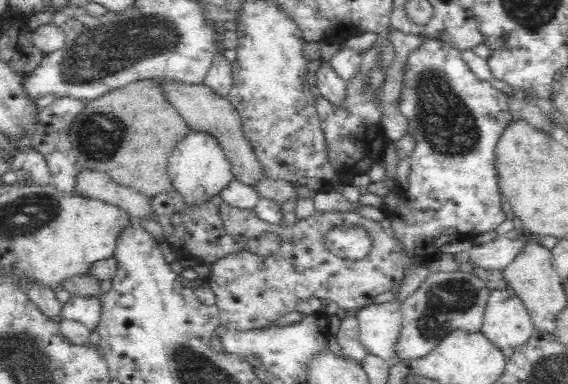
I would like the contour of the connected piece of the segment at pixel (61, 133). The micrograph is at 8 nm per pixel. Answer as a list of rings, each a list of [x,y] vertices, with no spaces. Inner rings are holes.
[[[56,97],[49,106],[39,111],[35,131],[31,135],[31,145],[35,148],[48,163],[51,172],[51,186],[58,188],[61,192],[73,192],[77,173],[81,166],[77,163],[77,158],[73,153],[69,127],[71,121],[79,115],[79,111],[85,107],[86,100],[75,99],[71,97]]]

